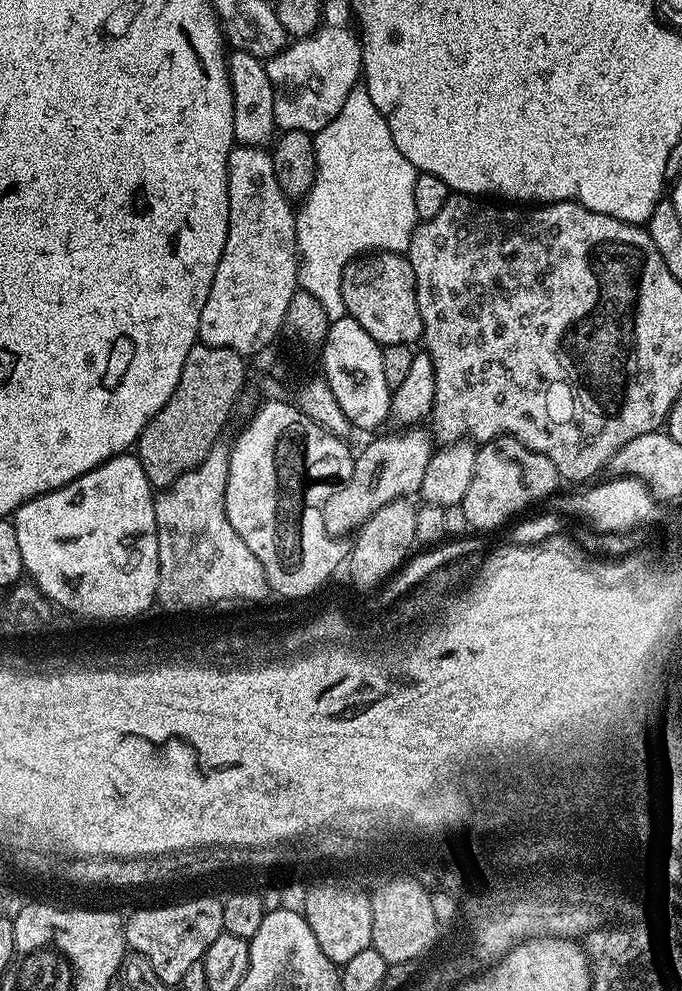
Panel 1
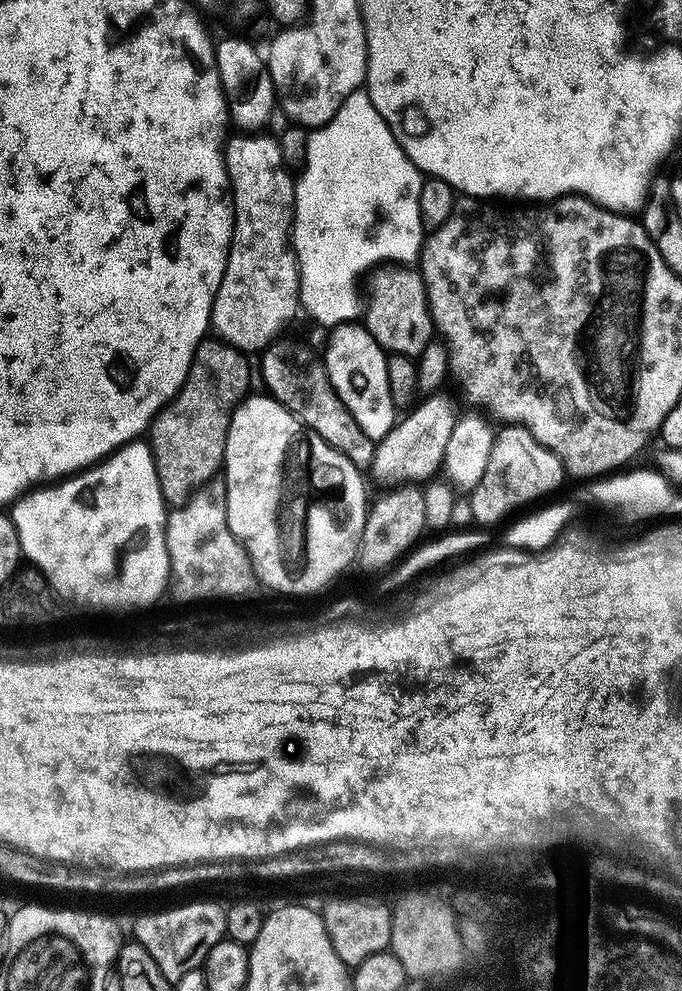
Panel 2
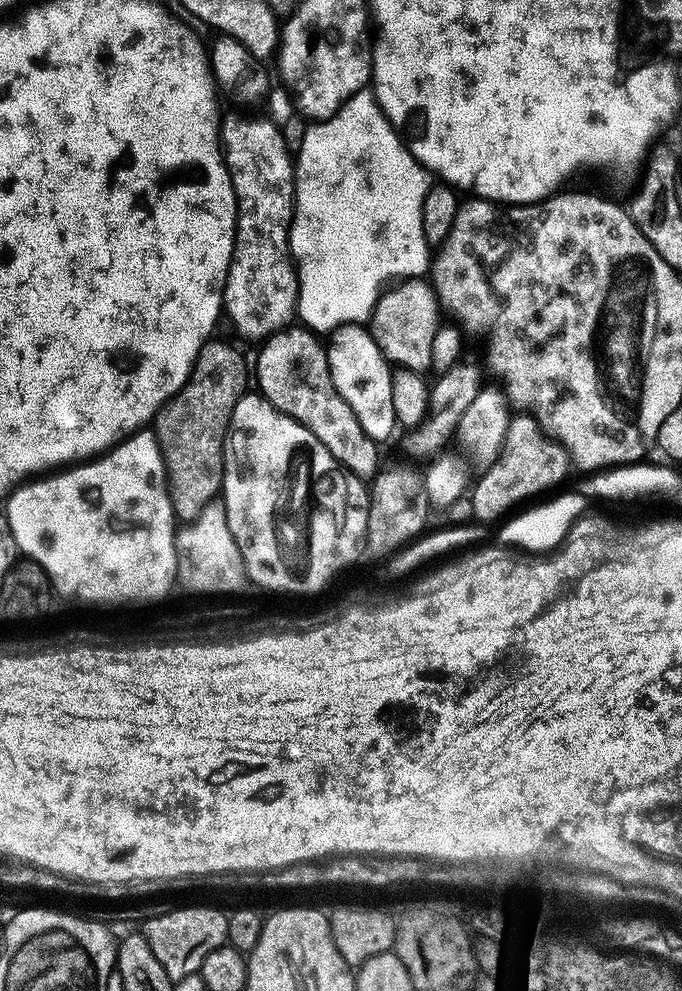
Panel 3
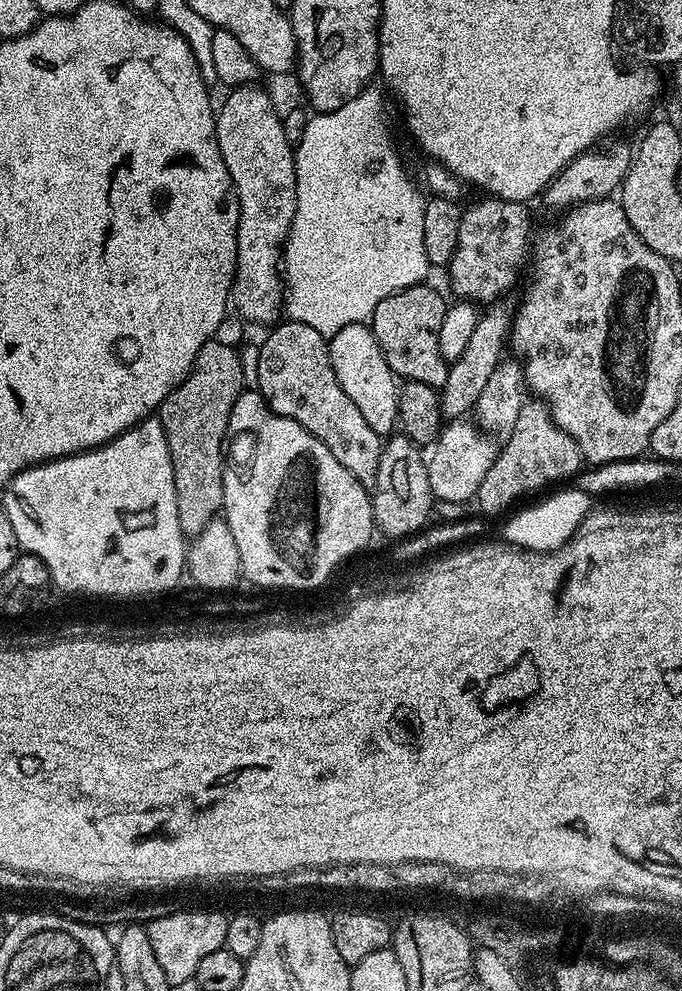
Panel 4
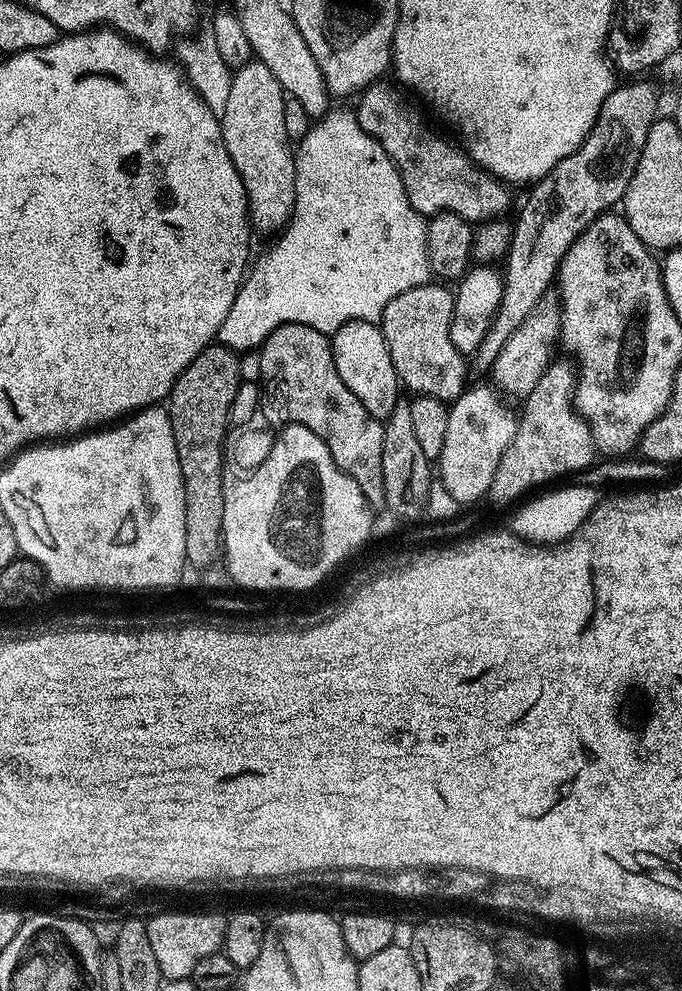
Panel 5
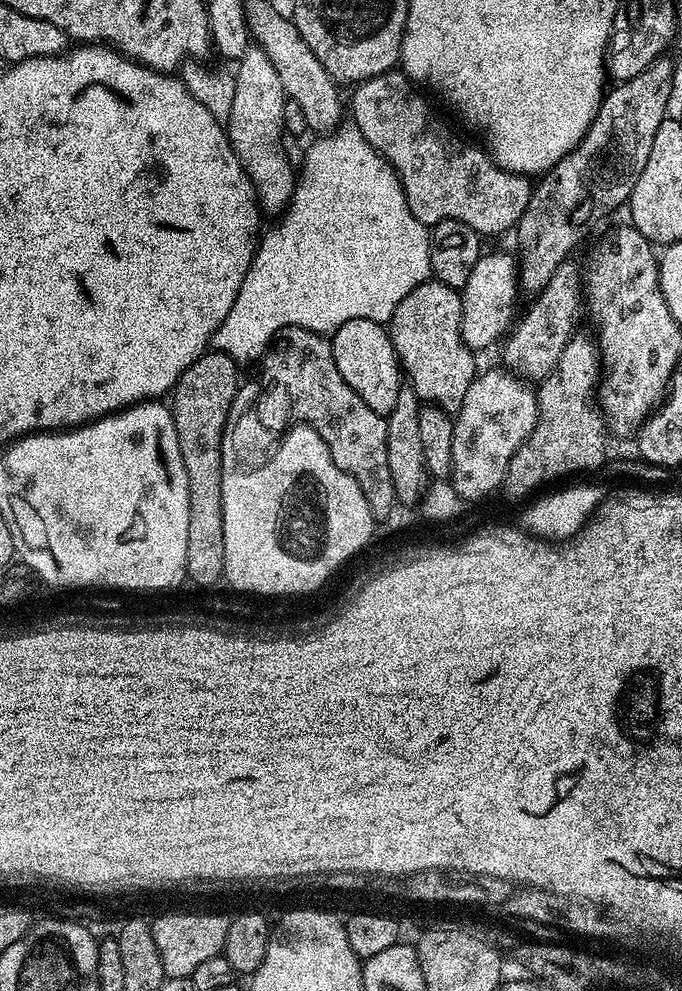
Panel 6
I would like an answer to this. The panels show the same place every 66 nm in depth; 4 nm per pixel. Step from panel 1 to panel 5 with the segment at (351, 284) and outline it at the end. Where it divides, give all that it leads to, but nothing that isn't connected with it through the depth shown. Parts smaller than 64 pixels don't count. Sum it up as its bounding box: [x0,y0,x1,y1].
[378,282,466,402]

